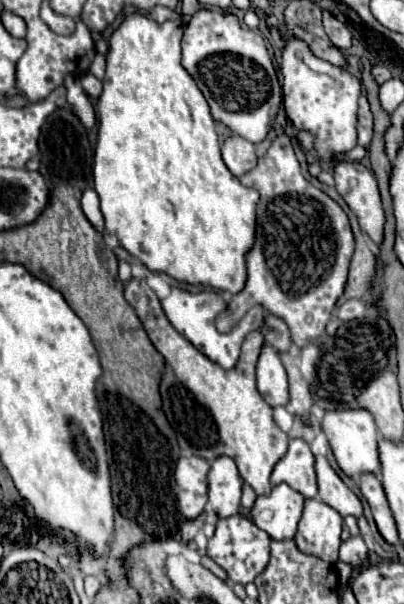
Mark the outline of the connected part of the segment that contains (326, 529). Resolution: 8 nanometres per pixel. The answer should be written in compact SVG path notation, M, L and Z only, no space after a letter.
M306 499L295 543L303 553L315 555L333 565L337 563L341 529L343 517L333 507L319 499Z

